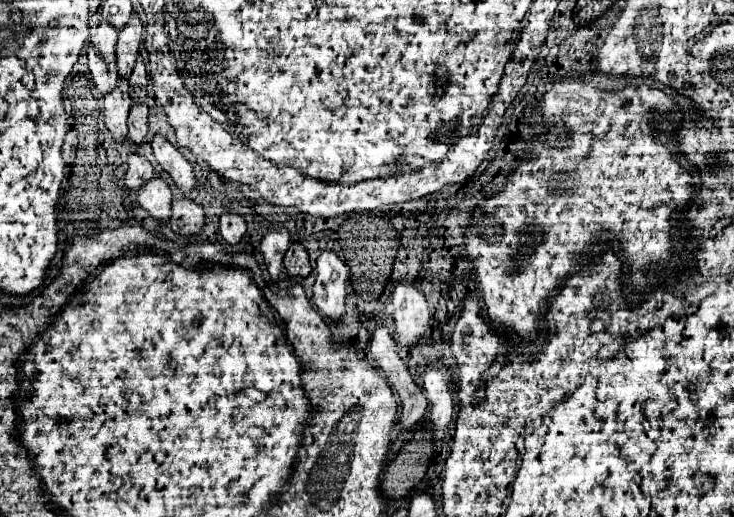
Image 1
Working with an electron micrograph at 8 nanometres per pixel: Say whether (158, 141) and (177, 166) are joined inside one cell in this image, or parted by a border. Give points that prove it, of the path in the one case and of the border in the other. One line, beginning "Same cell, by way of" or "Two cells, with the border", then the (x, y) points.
Same cell, by way of (158, 152)

